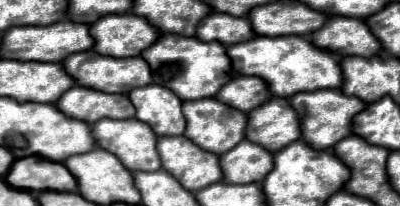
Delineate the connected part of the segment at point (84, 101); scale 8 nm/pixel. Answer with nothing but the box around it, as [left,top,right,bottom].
[55,85,135,125]

